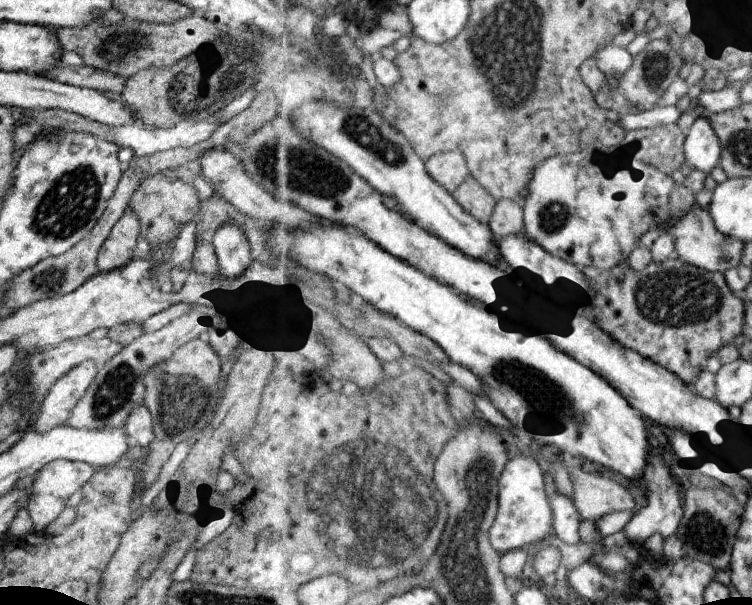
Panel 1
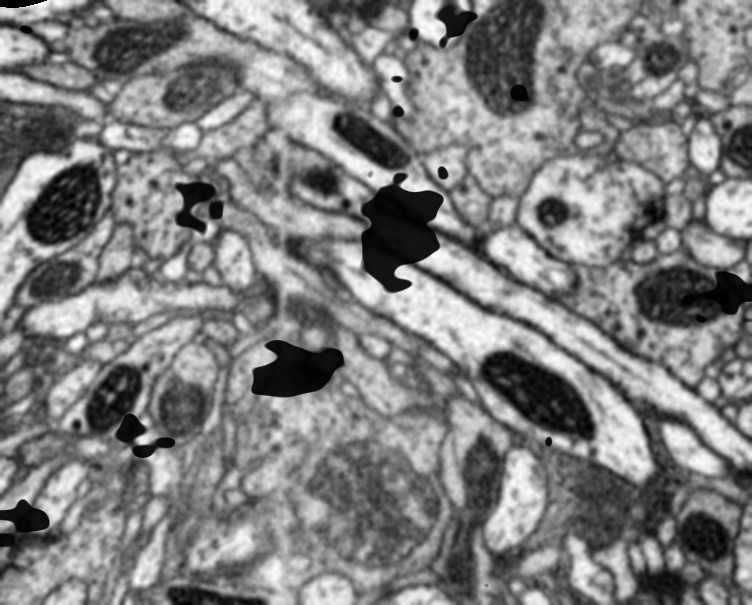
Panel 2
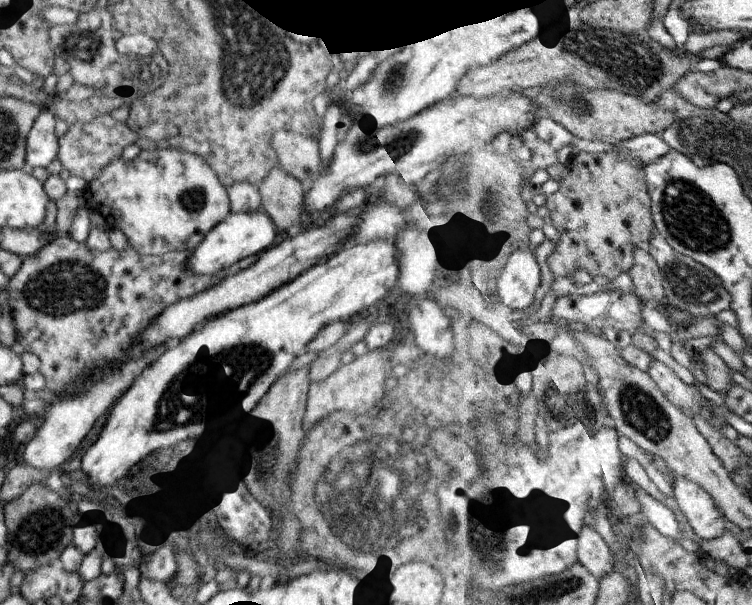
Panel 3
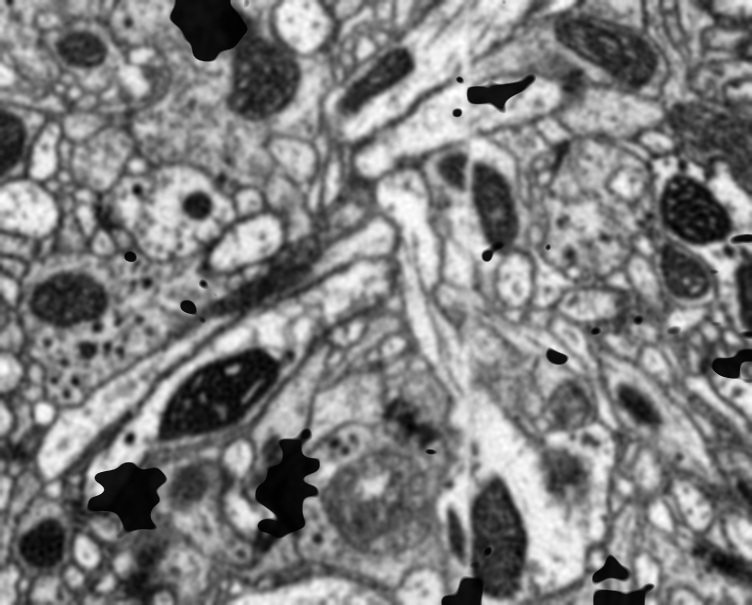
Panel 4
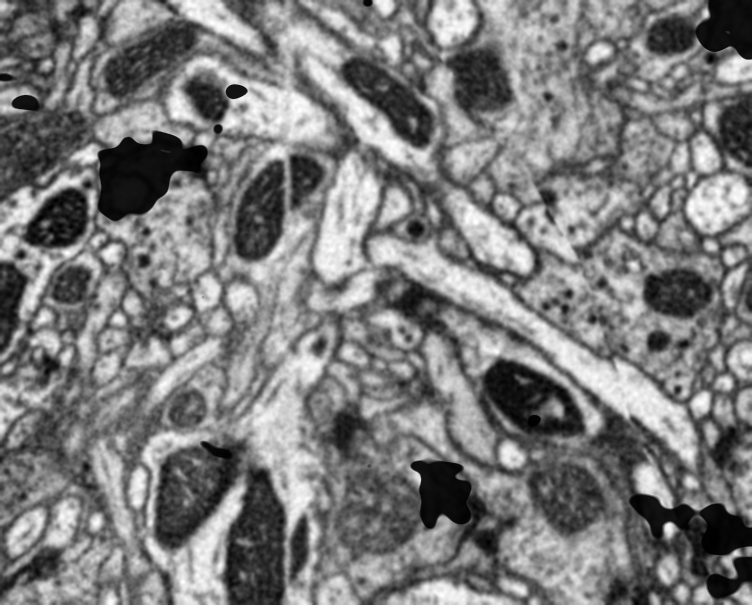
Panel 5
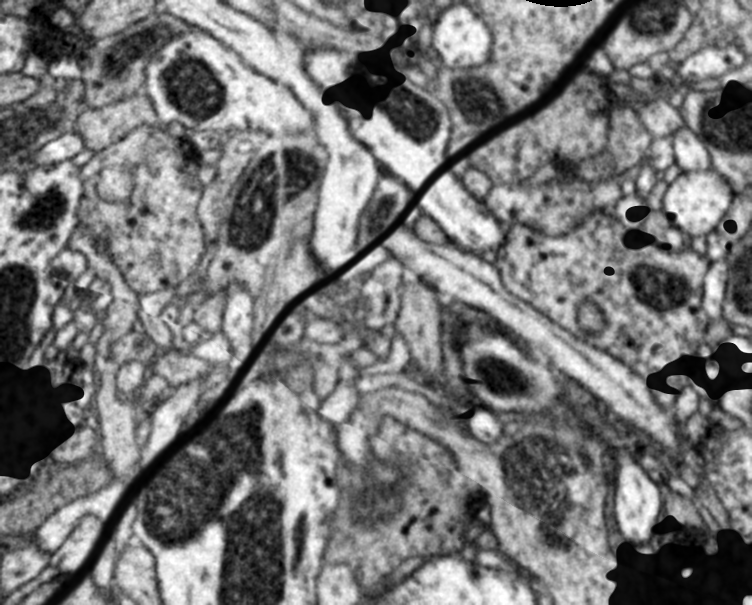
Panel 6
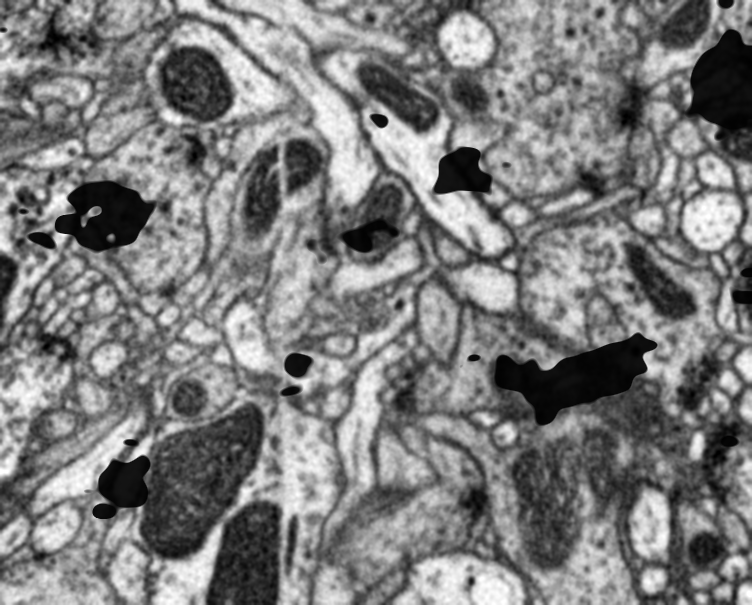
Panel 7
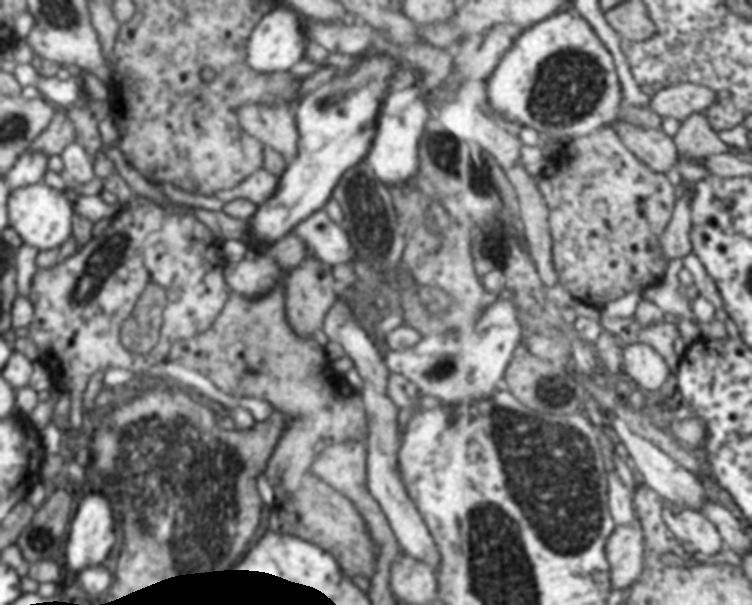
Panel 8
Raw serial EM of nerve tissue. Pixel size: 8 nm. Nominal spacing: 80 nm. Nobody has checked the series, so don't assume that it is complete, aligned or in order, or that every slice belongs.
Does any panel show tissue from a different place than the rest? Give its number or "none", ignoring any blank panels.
none

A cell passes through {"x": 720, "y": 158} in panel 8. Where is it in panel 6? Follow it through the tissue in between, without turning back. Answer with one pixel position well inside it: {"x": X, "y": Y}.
{"x": 66, "y": 148}

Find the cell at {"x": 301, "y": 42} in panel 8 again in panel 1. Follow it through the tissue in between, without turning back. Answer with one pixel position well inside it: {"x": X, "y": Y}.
{"x": 441, "y": 13}

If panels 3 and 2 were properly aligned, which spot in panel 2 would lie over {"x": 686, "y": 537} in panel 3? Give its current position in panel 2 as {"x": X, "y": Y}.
{"x": 70, "y": 528}

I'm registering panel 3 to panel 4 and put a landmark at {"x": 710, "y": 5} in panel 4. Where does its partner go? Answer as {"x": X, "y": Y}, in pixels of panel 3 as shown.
{"x": 715, "y": 14}

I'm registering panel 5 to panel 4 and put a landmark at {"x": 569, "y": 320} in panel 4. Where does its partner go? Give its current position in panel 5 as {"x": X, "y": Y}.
{"x": 187, "y": 328}

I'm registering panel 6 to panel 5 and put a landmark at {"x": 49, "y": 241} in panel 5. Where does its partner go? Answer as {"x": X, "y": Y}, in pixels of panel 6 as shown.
{"x": 37, "y": 231}

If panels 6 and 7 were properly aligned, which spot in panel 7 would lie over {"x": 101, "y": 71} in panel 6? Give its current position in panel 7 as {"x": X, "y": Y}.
{"x": 109, "y": 73}

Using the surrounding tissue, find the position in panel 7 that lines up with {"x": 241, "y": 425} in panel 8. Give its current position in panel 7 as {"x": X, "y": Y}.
{"x": 505, "y": 432}

